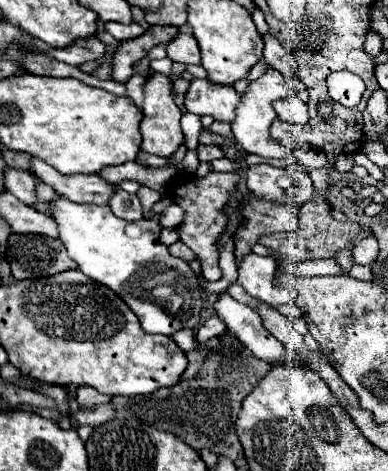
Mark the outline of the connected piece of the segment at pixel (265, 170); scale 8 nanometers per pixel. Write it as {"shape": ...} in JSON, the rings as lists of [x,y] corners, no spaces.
{"shape":[[[271,164],[247,166],[245,182],[251,192],[275,202],[303,204],[313,194],[313,184],[307,172],[291,168],[275,168]]]}

